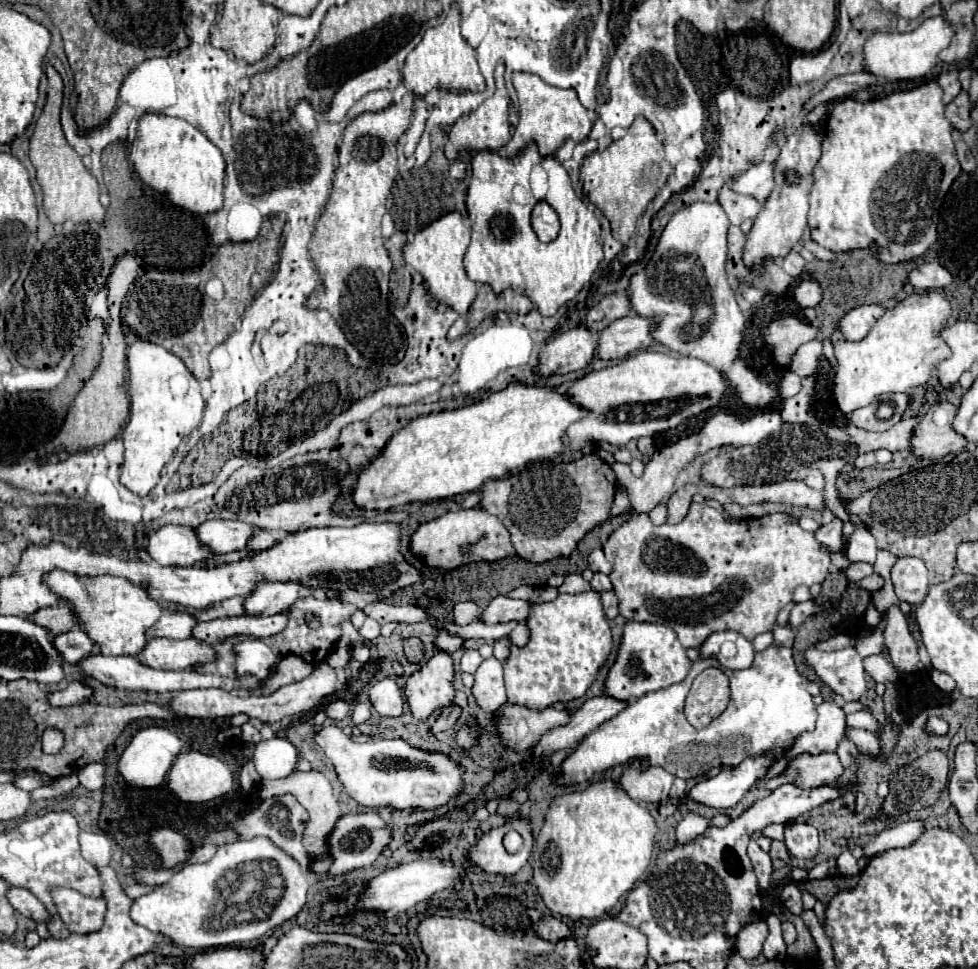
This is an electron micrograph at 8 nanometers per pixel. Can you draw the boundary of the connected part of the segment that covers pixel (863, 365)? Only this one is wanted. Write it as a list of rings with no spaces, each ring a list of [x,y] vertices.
[[[941,293],[909,295],[893,309],[887,309],[875,327],[861,341],[841,339],[835,343],[837,371],[833,379],[833,397],[847,415],[859,407],[867,407],[877,395],[907,393],[911,387],[927,383],[939,361],[951,355],[949,347],[939,339],[939,331],[951,315],[951,305]]]

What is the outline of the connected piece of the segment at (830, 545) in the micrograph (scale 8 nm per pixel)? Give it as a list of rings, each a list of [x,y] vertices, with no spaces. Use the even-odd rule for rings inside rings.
[[[833,519],[831,523],[821,525],[813,535],[815,535],[815,539],[824,547],[827,547],[827,549],[841,551],[841,547],[843,547],[843,535],[841,535],[843,525],[844,523],[841,523],[839,519]]]

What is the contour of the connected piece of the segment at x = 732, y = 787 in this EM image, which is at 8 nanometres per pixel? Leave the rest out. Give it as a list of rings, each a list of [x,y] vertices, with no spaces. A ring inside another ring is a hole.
[[[773,755],[749,757],[737,767],[721,769],[721,773],[713,779],[699,781],[687,793],[687,797],[713,809],[735,807],[737,801],[761,779],[761,775],[771,765],[773,765]]]

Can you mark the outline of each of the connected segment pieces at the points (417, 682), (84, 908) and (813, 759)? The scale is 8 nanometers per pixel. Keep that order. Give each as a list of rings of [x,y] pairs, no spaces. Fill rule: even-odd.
[[[437,653],[413,677],[407,679],[405,697],[413,699],[411,713],[417,719],[427,719],[437,707],[453,703],[453,661],[447,653]]]
[[[61,887],[53,891],[53,903],[57,907],[61,921],[69,929],[69,933],[87,935],[103,927],[105,911],[107,911],[105,897],[93,899],[73,889]]]
[[[821,753],[821,755],[799,755],[795,757],[783,775],[775,777],[771,783],[765,783],[765,787],[775,789],[783,783],[795,783],[803,789],[821,787],[825,783],[835,783],[843,775],[843,765],[835,753]]]

